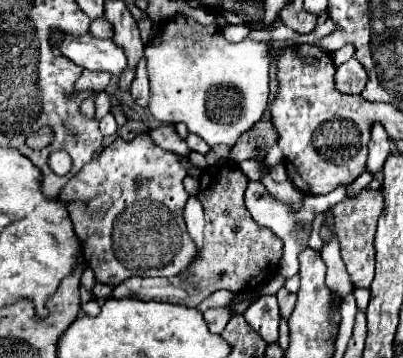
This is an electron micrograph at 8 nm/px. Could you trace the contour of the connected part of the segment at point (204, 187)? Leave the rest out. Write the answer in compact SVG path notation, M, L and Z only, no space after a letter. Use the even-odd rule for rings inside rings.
M232 167L224 171L218 171L218 169L202 171L198 199L206 213L204 245L188 265L186 277L178 275L178 277L168 277L164 281L132 277L126 283L116 285L112 291L112 297L130 297L130 299L142 299L142 301L162 299L168 303L198 307L200 301L204 301L210 293L218 289L242 293L258 285L264 285L264 281L270 281L278 273L284 243L268 227L262 227L252 219L244 203L246 185L248 185L248 177L242 173L240 167ZM158 293L166 293L166 297L160 297Z

